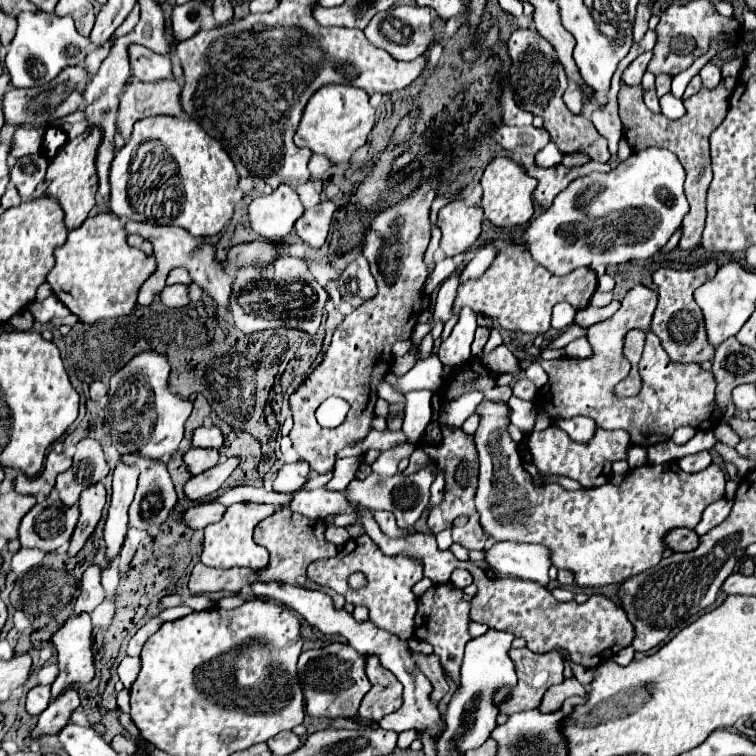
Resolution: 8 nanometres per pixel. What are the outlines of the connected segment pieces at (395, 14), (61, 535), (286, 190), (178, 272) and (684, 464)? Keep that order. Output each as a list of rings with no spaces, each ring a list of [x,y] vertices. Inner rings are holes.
[[[395,7],[391,11],[383,11],[371,19],[371,23],[363,29],[369,43],[385,49],[395,59],[417,59],[433,41],[431,31],[431,15],[427,7]]]
[[[39,497],[19,525],[21,547],[33,547],[43,553],[65,545],[79,517],[77,505],[65,509],[57,499]]]
[[[279,185],[273,193],[253,199],[247,211],[249,225],[257,235],[281,239],[303,215],[303,205],[289,185]]]
[[[173,269],[173,271],[169,271],[169,275],[167,275],[167,285],[171,285],[171,283],[183,283],[183,285],[189,285],[189,283],[191,283],[189,273],[187,273],[185,269]]]
[[[701,451],[701,453],[695,453],[695,455],[687,455],[679,461],[679,467],[685,471],[685,473],[697,473],[697,471],[703,471],[705,467],[711,465],[711,453],[709,451]]]

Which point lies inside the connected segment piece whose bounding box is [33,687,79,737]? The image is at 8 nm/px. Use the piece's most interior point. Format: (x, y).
(56, 716)

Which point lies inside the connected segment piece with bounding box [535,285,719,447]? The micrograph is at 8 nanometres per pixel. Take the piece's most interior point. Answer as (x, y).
(673, 394)

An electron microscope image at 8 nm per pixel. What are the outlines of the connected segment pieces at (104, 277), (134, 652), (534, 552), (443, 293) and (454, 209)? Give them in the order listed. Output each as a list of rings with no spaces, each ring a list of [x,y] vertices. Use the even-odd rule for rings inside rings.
[[[101,213],[93,219],[85,219],[81,227],[71,229],[67,243],[55,251],[57,263],[47,275],[47,283],[53,287],[55,297],[59,297],[59,301],[83,323],[129,315],[141,283],[155,271],[153,257],[127,245],[123,227],[125,221],[121,217]]]
[[[151,619],[151,621],[145,623],[141,629],[137,629],[137,633],[135,633],[135,635],[129,639],[129,643],[127,643],[127,655],[139,657],[139,653],[141,653],[145,641],[159,629],[159,625],[161,625],[159,619]]]
[[[495,543],[485,549],[485,563],[509,577],[521,577],[529,581],[537,581],[547,587],[549,583],[549,551],[543,545],[527,545],[527,543]]]
[[[453,273],[449,279],[443,281],[437,299],[435,299],[435,311],[433,311],[433,321],[437,323],[445,323],[449,321],[455,313],[453,313],[453,301],[455,301],[455,291],[457,291],[457,283],[459,283],[459,273]]]
[[[463,199],[447,203],[439,211],[437,219],[437,225],[443,231],[441,237],[443,253],[447,257],[453,257],[457,253],[467,251],[481,233],[481,221],[483,221],[481,207],[469,207]]]

